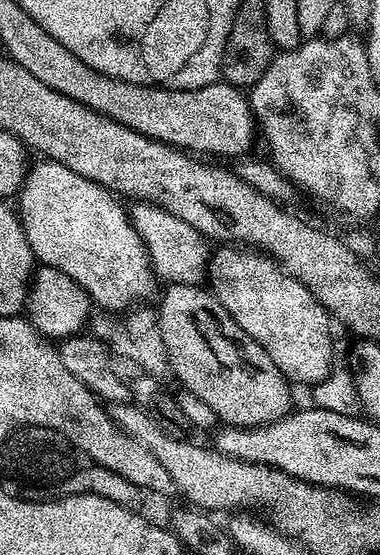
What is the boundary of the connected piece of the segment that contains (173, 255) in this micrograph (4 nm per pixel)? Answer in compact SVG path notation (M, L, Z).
M134 202L131 205L128 215L148 250L155 277L167 285L201 285L207 279L212 255L207 237L200 235L195 228L188 226L188 222L184 222L184 218L178 218L166 208L159 208L158 205L149 202Z

